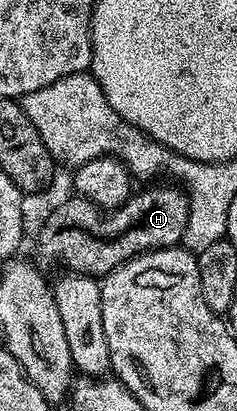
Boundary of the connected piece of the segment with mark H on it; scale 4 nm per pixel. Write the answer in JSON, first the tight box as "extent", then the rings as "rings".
{"extent":[34,185,188,277],"rings":[[[148,185],[145,191],[137,190],[132,194],[121,207],[116,208],[114,211],[105,211],[101,208],[96,207],[88,199],[83,199],[81,195],[73,194],[71,198],[63,202],[57,208],[52,209],[50,217],[45,221],[43,227],[41,227],[39,234],[35,236],[34,242],[36,242],[36,251],[45,259],[48,263],[60,262],[64,269],[69,272],[76,272],[80,275],[88,275],[93,277],[103,277],[109,275],[114,268],[120,267],[126,261],[130,261],[136,255],[142,255],[145,251],[157,251],[163,247],[175,247],[181,242],[186,233],[186,225],[188,224],[188,197],[187,194],[179,186],[171,185],[172,187],[156,187],[160,185]]]}

